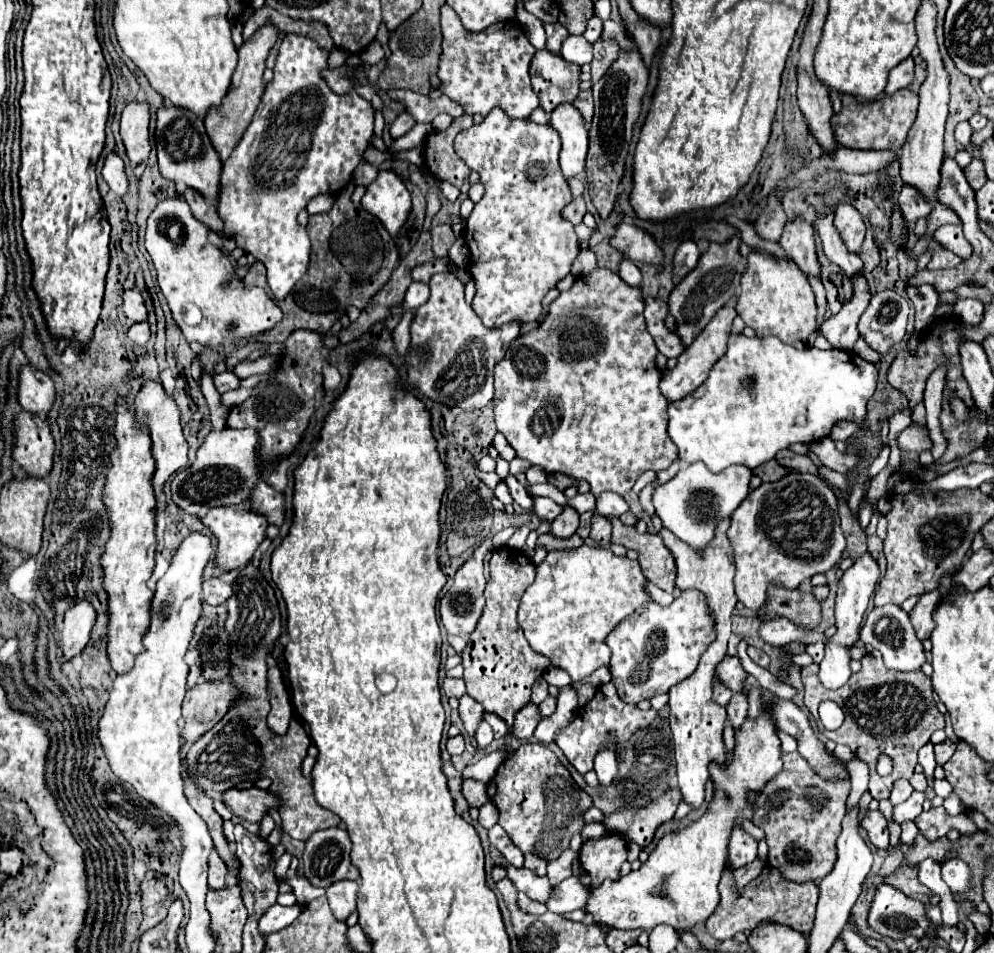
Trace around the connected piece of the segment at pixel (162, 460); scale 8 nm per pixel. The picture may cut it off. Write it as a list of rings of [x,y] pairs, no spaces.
[[[146,381],[140,389],[140,393],[136,395],[136,403],[134,403],[134,415],[136,415],[136,423],[140,425],[140,429],[148,429],[150,433],[150,441],[152,441],[152,457],[156,463],[156,471],[152,475],[152,489],[156,499],[162,497],[162,489],[164,483],[170,479],[170,475],[174,475],[176,469],[182,469],[188,459],[188,443],[182,435],[182,425],[180,425],[180,415],[178,415],[178,407],[172,401],[172,397],[166,395],[166,391],[162,389],[160,383],[156,381]]]

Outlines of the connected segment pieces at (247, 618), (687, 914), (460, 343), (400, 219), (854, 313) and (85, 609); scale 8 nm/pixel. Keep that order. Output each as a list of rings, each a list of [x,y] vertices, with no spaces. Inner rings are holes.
[[[250,563],[240,569],[238,579],[232,583],[232,587],[234,593],[228,599],[228,619],[224,623],[224,631],[228,633],[230,641],[230,681],[238,691],[238,699],[234,701],[226,717],[222,717],[210,731],[206,731],[196,743],[190,745],[186,755],[188,773],[192,781],[196,781],[196,785],[208,793],[232,789],[244,781],[270,777],[270,789],[278,791],[278,795],[282,797],[278,809],[282,815],[282,829],[290,837],[306,841],[314,831],[336,827],[340,823],[340,817],[330,809],[324,809],[316,801],[312,783],[302,775],[302,761],[310,745],[310,737],[304,731],[302,723],[298,719],[292,719],[286,735],[274,733],[266,723],[266,715],[270,709],[266,697],[266,655],[282,633],[282,619],[274,589]]]
[[[762,705],[760,715],[756,719],[746,717],[746,721],[736,731],[734,739],[736,739],[736,747],[732,753],[728,753],[726,761],[710,763],[710,777],[714,781],[714,797],[708,803],[706,813],[700,819],[696,819],[694,823],[690,823],[682,829],[676,829],[672,833],[666,833],[656,843],[656,847],[650,851],[646,863],[642,863],[642,867],[638,871],[630,871],[628,875],[620,877],[618,881],[604,881],[600,887],[592,887],[586,911],[592,915],[594,923],[606,925],[608,929],[614,927],[614,929],[648,931],[660,923],[672,925],[674,929],[682,929],[682,927],[688,929],[698,923],[704,923],[714,913],[714,909],[720,903],[718,883],[728,865],[730,835],[736,827],[742,827],[742,823],[746,819],[754,817],[754,801],[750,795],[758,795],[762,791],[762,787],[782,771],[782,755],[780,755],[782,747],[780,747],[780,739],[778,739],[778,727],[766,705]]]
[[[438,273],[430,279],[430,299],[420,305],[410,323],[410,359],[408,359],[408,383],[418,389],[430,401],[438,401],[446,407],[462,411],[476,411],[492,401],[494,387],[492,375],[496,363],[504,357],[510,341],[518,337],[520,325],[502,325],[502,329],[486,329],[478,315],[464,301],[464,285],[452,273]]]
[[[380,171],[376,181],[366,187],[366,195],[362,197],[362,207],[378,217],[388,233],[396,239],[400,235],[402,225],[406,223],[412,201],[404,181],[392,171]]]
[[[864,275],[854,277],[852,283],[854,283],[852,299],[842,307],[840,313],[824,319],[820,325],[820,333],[824,335],[824,339],[834,349],[842,349],[842,351],[852,351],[852,347],[858,339],[858,329],[856,329],[858,317],[864,313],[868,301],[870,301],[870,291],[868,291]]]
[[[76,599],[66,611],[64,627],[60,631],[62,635],[60,649],[64,659],[72,659],[86,647],[94,623],[96,623],[96,611],[92,603],[86,599]]]

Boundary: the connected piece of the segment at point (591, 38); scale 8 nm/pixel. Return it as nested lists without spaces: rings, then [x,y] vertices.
[[[592,17],[588,19],[586,23],[586,31],[584,31],[584,37],[588,43],[596,43],[600,39],[600,33],[602,33],[602,21],[598,17]]]

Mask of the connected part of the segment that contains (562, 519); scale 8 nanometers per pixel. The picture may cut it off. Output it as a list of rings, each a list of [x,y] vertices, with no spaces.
[[[570,505],[562,507],[562,513],[552,523],[552,535],[570,537],[578,529],[578,511]]]

